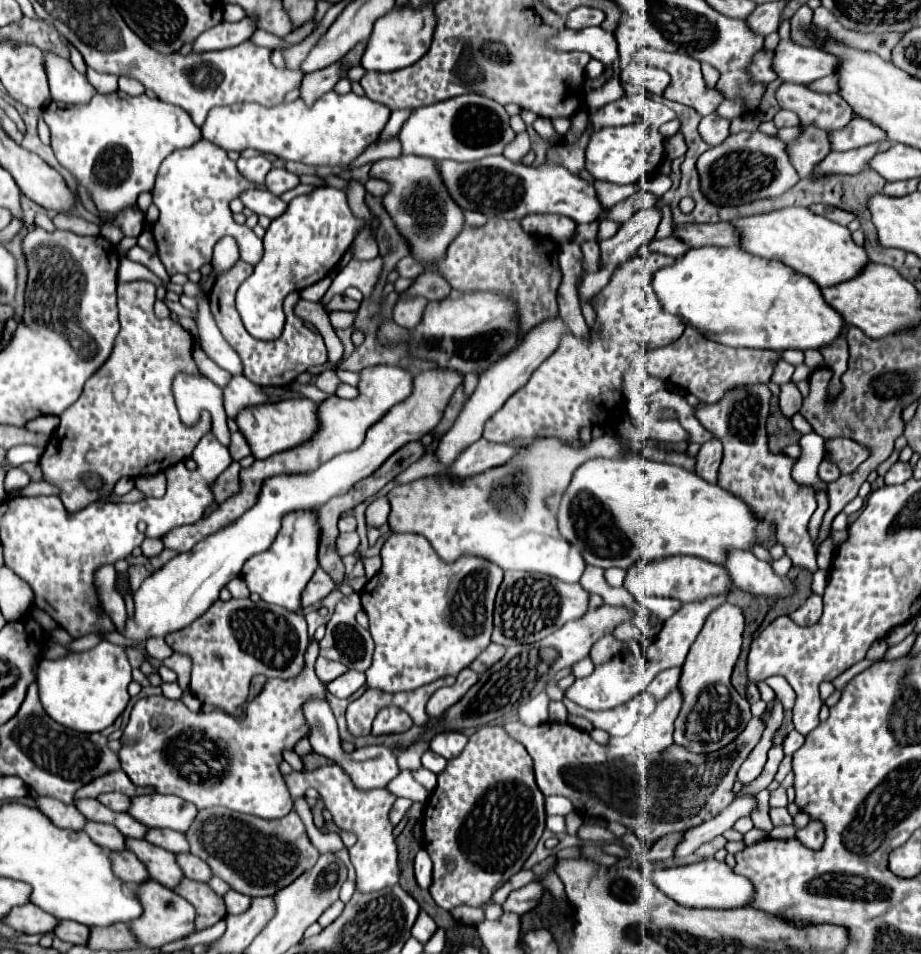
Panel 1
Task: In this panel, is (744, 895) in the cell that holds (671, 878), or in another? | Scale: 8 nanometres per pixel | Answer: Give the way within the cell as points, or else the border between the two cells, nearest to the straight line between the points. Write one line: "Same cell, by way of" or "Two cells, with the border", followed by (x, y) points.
Same cell, by way of (696, 886)

